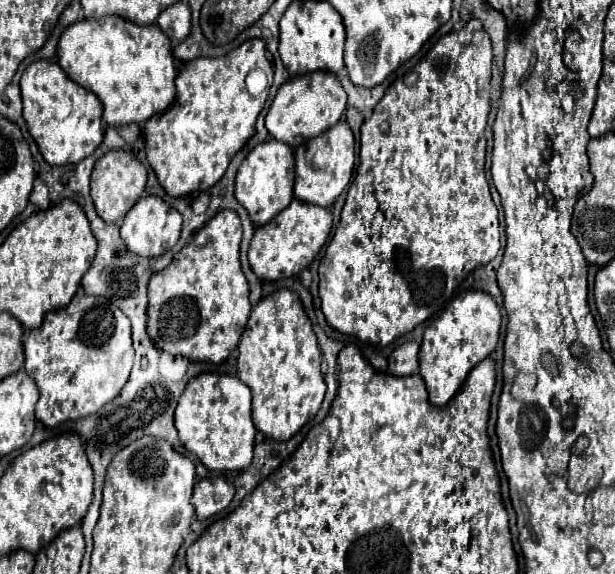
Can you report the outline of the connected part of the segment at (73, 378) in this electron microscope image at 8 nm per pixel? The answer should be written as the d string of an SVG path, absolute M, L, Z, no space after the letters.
M74 296L66 308L48 312L40 328L32 330L24 342L26 352L26 372L34 378L40 400L36 404L36 420L40 420L46 428L54 428L66 420L86 418L98 412L104 404L114 400L122 386L128 380L132 368L132 338L130 338L130 320L128 316L108 302L106 298L94 296Z

